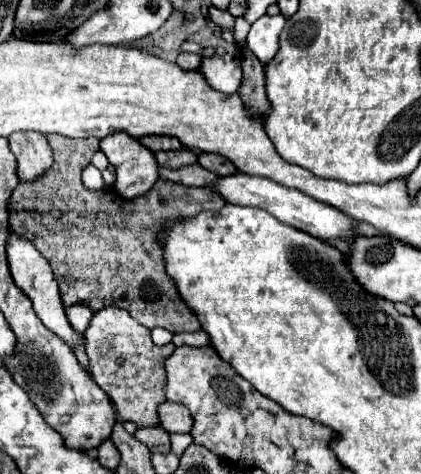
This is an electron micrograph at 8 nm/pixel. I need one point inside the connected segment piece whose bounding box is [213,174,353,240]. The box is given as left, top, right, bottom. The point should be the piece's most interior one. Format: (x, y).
(296, 209)

